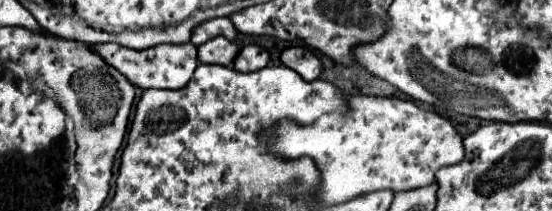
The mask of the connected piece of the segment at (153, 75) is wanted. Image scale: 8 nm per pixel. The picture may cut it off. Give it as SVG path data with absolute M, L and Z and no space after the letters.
M90 44L90 48L104 58L104 62L108 62L112 68L116 68L120 74L124 74L132 86L138 88L166 88L166 90L178 90L184 88L196 66L198 66L198 56L196 56L196 46L188 44L160 44L160 46L152 46L146 50L132 50L132 48L124 48L120 44Z

